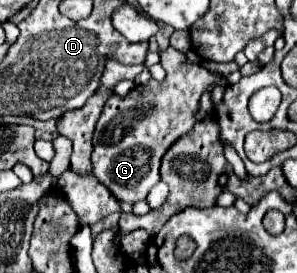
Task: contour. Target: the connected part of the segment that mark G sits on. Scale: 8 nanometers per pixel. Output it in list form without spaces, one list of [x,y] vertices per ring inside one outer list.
[[[166,49],[160,51],[160,61],[162,67],[166,69],[166,79],[164,81],[148,81],[144,87],[138,85],[134,87],[126,97],[112,95],[108,103],[104,105],[104,111],[96,123],[94,129],[94,151],[92,151],[92,173],[102,181],[114,197],[118,197],[122,203],[136,203],[140,199],[146,199],[148,191],[160,181],[160,163],[164,153],[172,147],[176,139],[182,135],[190,133],[194,125],[198,123],[196,113],[200,109],[200,97],[204,95],[206,89],[210,87],[226,87],[228,81],[226,77],[218,77],[210,71],[206,71],[198,63],[188,63],[186,55],[176,51],[176,49]]]

